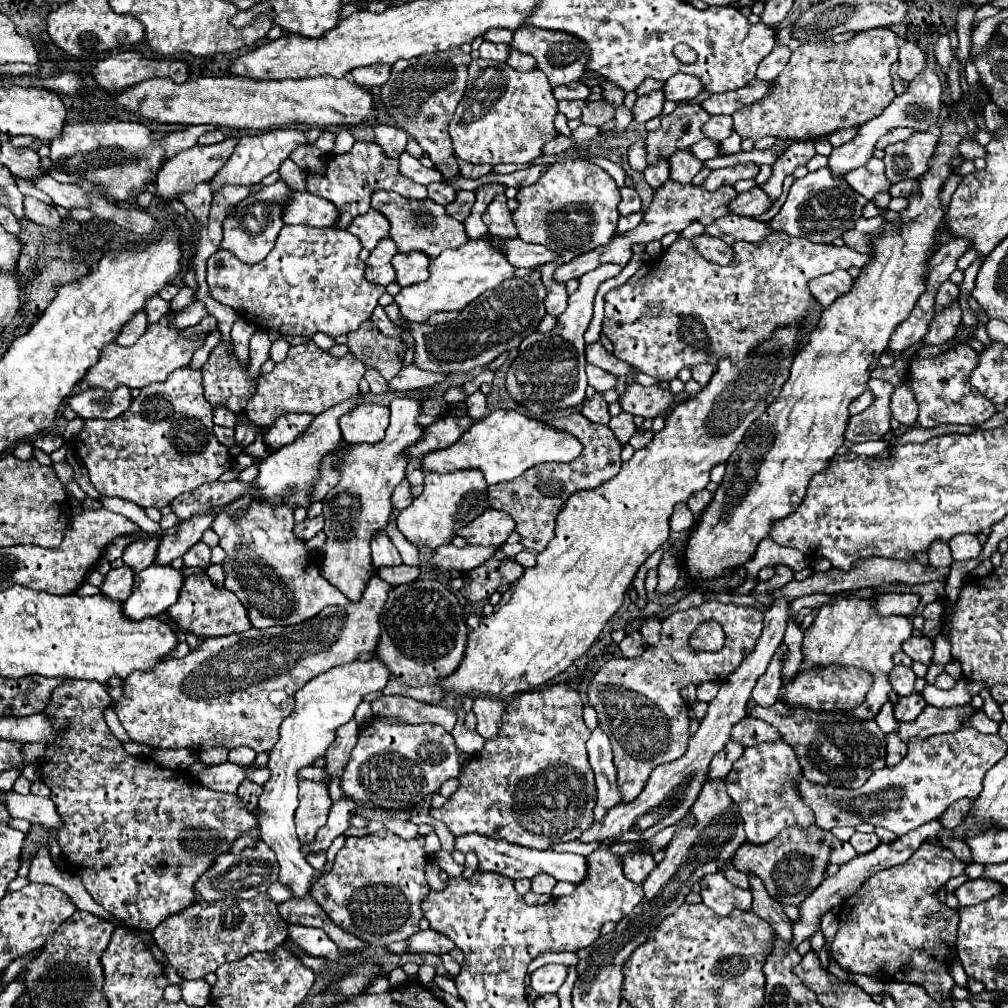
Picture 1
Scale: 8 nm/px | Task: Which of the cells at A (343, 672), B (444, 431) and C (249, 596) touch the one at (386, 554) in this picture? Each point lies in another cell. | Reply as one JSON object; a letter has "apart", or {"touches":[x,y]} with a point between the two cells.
{"A":"apart","B":"apart","C":"apart"}

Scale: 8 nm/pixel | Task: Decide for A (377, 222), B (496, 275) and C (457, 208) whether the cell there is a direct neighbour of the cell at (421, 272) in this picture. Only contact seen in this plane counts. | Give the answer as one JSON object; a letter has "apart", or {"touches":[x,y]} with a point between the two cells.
{"A":"apart","B":{"touches":[424,280]},"C":"apart"}

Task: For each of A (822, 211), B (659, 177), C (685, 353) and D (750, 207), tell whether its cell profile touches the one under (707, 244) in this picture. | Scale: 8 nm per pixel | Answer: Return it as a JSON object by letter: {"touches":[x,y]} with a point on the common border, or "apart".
{"A":"apart","B":"apart","C":{"touches":[710,260]},"D":"apart"}

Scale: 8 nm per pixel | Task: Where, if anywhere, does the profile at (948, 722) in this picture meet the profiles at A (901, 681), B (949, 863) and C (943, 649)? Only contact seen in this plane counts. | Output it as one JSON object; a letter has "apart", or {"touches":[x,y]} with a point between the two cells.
{"A":"apart","B":"apart","C":"apart"}

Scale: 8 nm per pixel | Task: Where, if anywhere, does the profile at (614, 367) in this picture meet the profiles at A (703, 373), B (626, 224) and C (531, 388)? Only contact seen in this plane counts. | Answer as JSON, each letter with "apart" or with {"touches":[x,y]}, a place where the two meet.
{"A":"apart","B":"apart","C":{"touches":[584,354]}}

